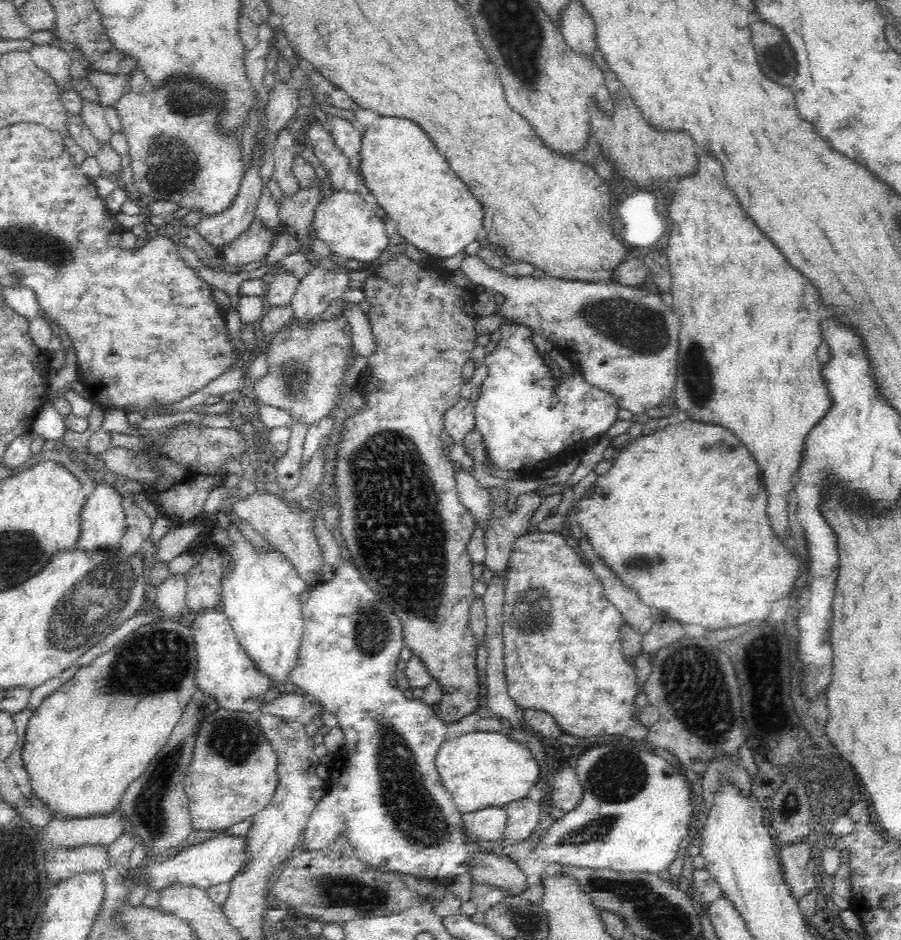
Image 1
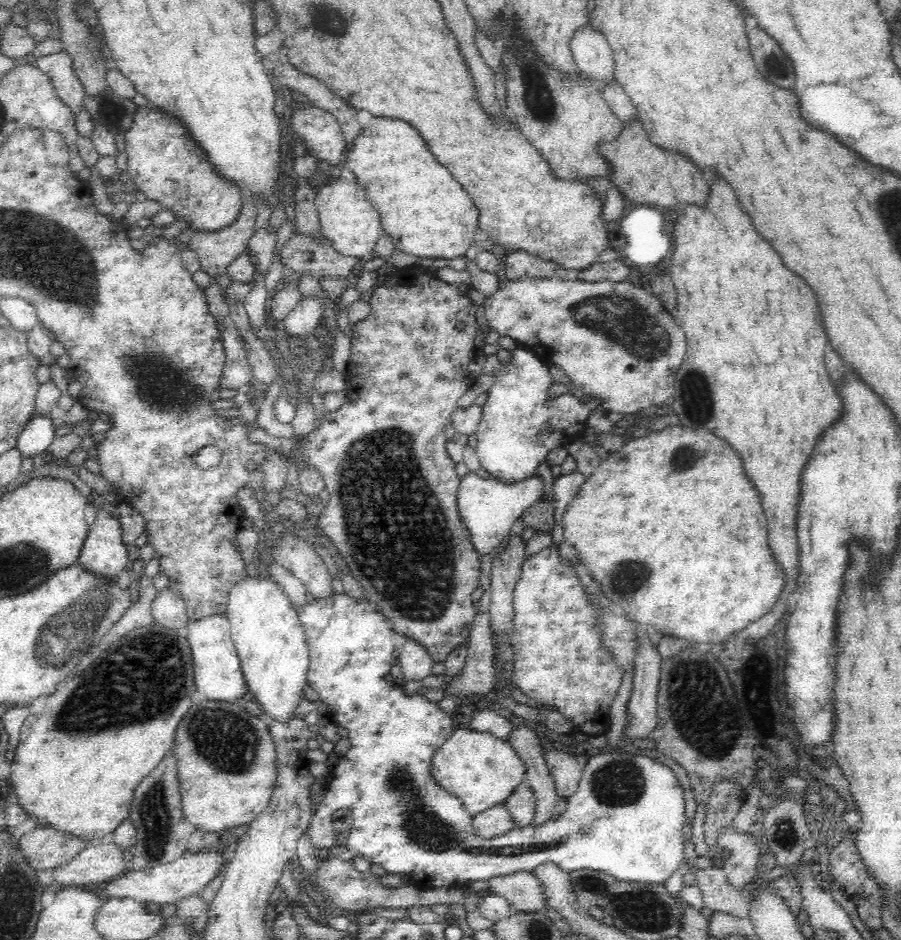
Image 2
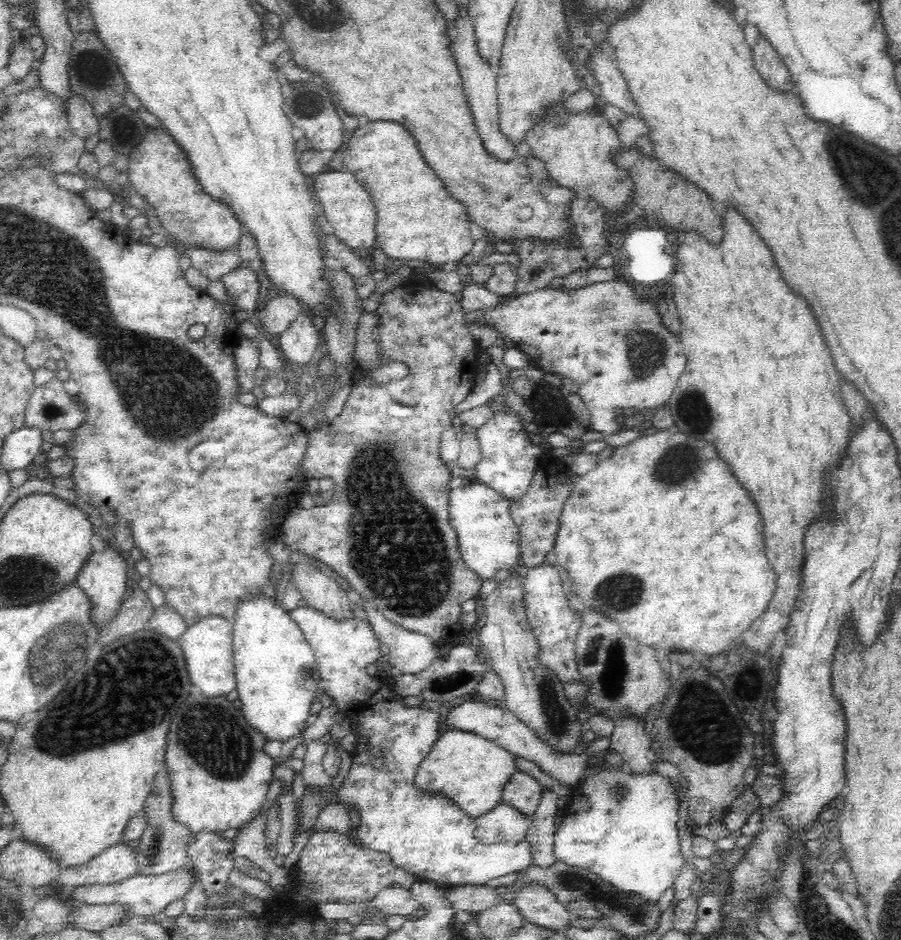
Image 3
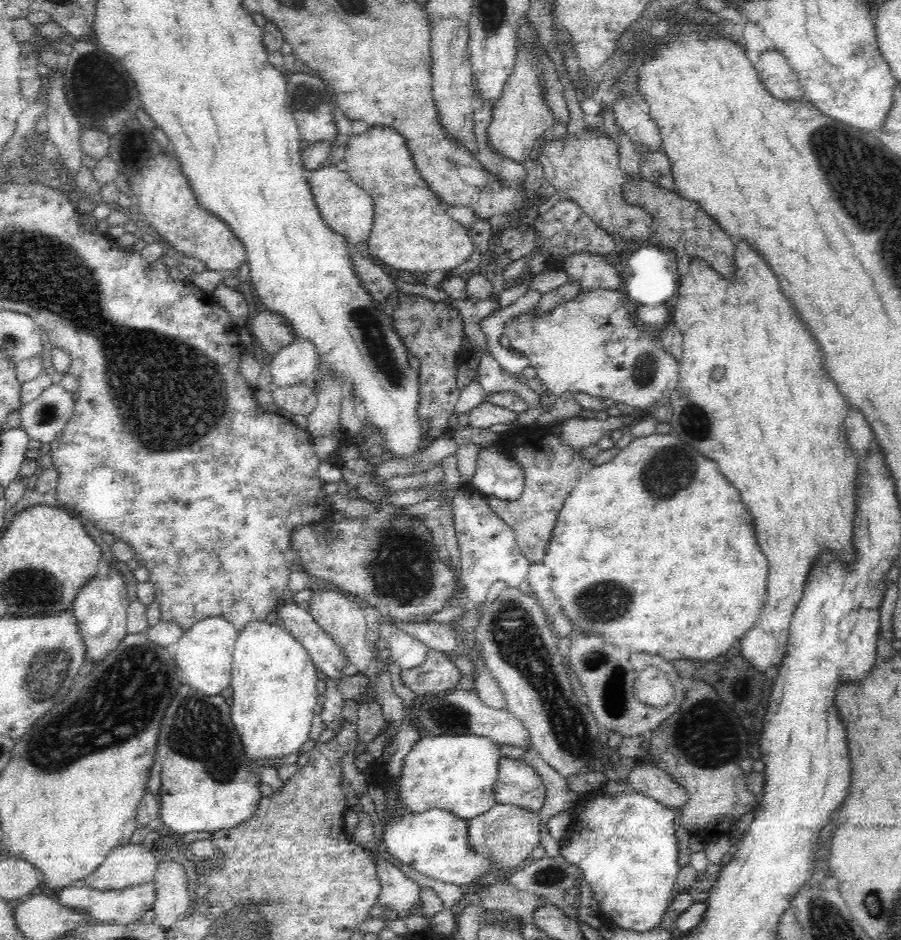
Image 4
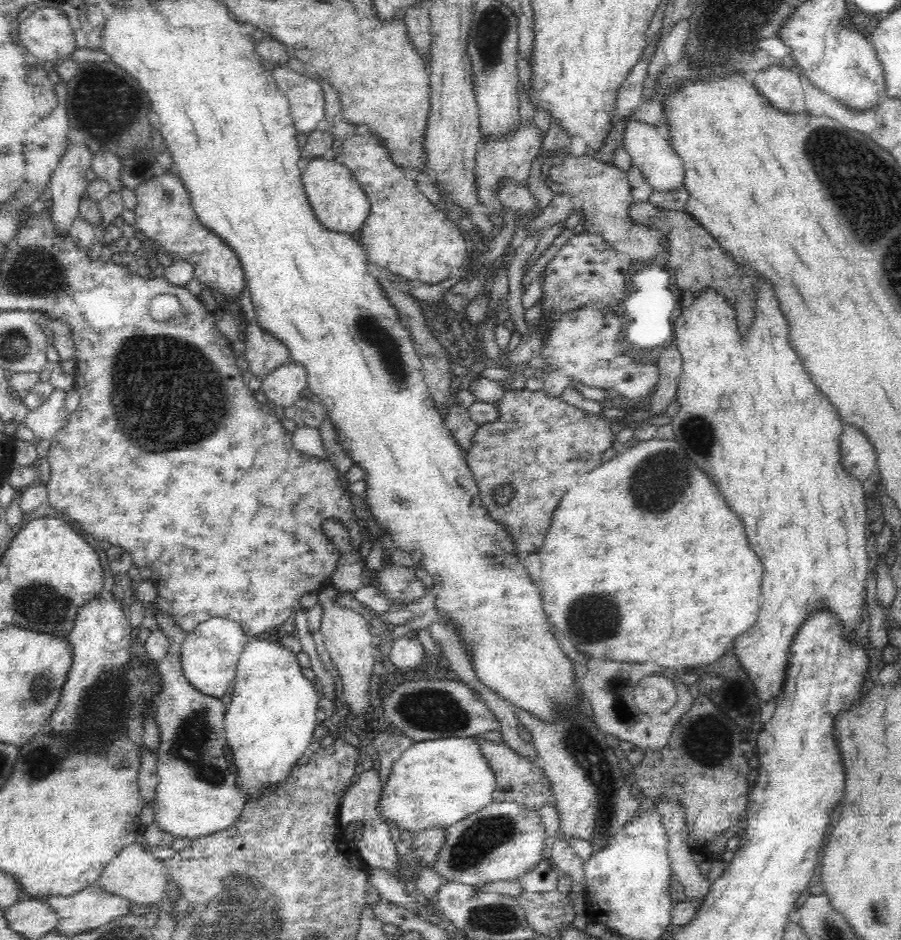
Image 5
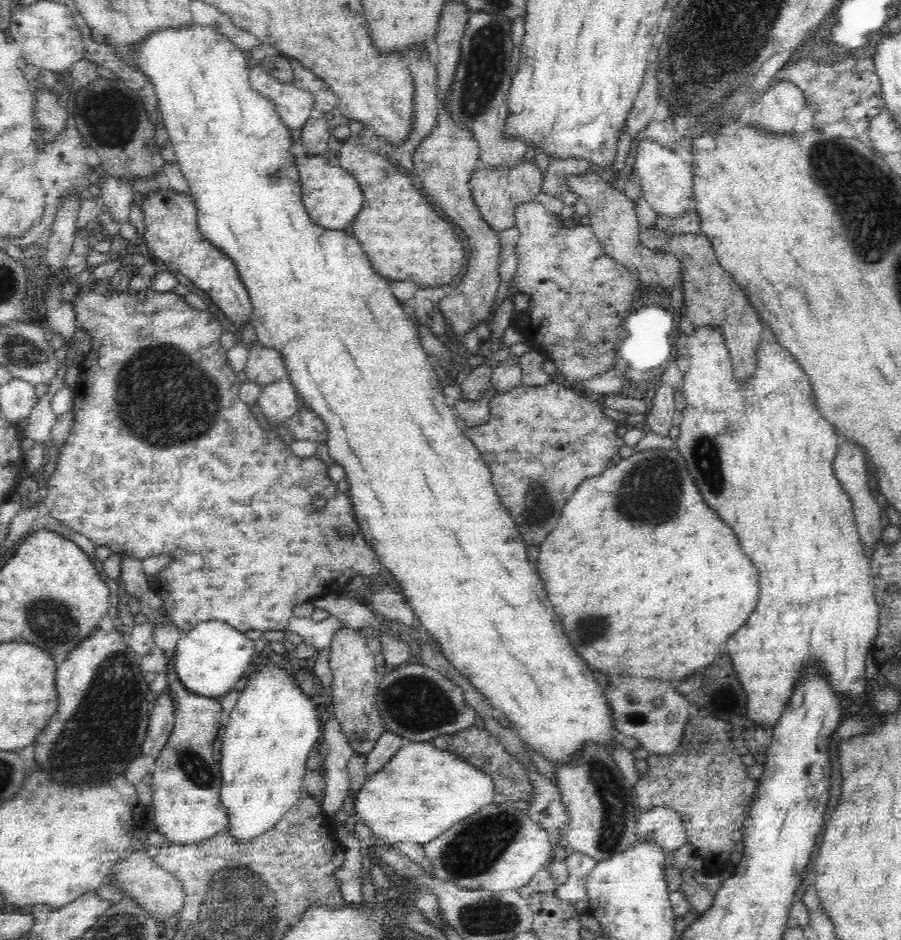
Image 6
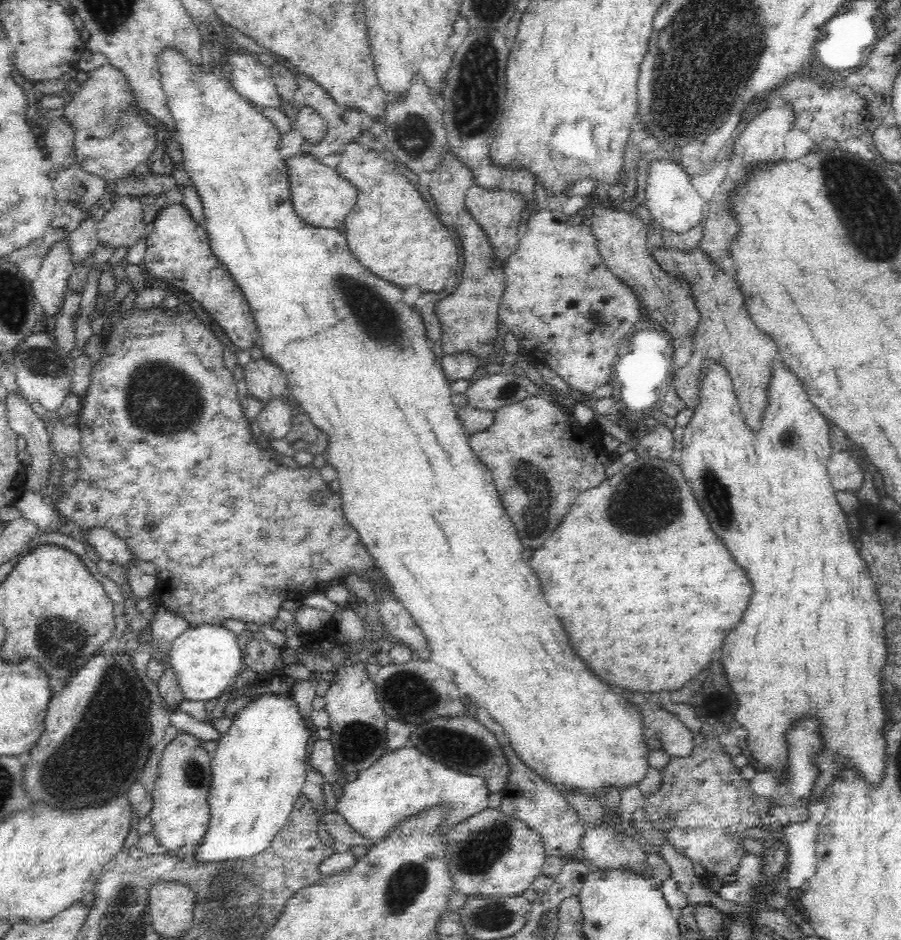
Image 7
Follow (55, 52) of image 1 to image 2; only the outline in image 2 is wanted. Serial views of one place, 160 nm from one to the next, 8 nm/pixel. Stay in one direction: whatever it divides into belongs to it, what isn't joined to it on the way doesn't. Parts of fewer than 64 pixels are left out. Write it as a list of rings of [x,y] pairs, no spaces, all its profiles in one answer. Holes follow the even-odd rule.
[[[62,50],[50,56],[40,56],[34,64],[50,79],[56,94],[72,109],[74,116],[80,114],[85,93],[68,52]]]

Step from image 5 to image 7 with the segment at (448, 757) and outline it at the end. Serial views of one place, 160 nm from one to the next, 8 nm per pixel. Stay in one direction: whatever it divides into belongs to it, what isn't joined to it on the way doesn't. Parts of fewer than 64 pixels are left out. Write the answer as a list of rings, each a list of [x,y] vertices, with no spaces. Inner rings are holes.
[[[406,746],[386,753],[377,764],[357,775],[342,788],[336,812],[344,816],[354,831],[377,841],[391,838],[404,822],[438,811],[438,808],[444,816],[437,822],[431,836],[443,834],[459,822],[489,808],[491,793],[484,778],[452,770],[428,758],[418,748]]]

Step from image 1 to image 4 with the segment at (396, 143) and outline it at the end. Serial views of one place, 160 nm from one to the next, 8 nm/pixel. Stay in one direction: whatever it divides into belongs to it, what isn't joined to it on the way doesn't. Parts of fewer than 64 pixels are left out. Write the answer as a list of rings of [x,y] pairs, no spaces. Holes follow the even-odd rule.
[[[380,125],[353,135],[343,160],[352,181],[374,198],[374,226],[363,246],[367,253],[392,266],[394,273],[425,274],[439,270],[449,274],[468,261],[474,251],[468,229],[454,222],[428,188],[416,170],[412,153],[400,131]]]

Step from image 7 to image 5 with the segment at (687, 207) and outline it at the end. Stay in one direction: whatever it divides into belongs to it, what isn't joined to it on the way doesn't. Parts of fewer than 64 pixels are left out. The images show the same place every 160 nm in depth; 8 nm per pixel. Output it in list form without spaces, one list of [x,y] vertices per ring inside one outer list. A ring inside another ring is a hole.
[[[632,117],[624,120],[624,134],[622,134],[623,147],[631,156],[631,160],[642,171],[642,175],[650,181],[653,190],[665,191],[674,187],[683,185],[683,166],[682,161],[677,154],[671,149],[671,146],[658,134],[656,126],[640,121],[640,119],[632,119]]]

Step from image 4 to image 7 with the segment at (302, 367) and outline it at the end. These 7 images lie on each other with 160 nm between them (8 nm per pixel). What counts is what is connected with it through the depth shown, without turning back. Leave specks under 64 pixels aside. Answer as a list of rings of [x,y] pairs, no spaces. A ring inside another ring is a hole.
[[[285,395],[282,398],[272,398],[270,402],[263,404],[256,420],[261,428],[262,438],[268,441],[285,438],[293,420],[292,408]]]

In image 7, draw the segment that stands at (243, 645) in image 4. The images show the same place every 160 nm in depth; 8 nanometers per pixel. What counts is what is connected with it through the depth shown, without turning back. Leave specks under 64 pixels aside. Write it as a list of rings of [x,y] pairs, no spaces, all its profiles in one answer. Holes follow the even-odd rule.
[[[262,693],[255,695],[241,707],[233,718],[230,730],[218,740],[217,748],[212,754],[213,776],[208,796],[211,822],[196,857],[207,862],[241,859],[257,855],[271,843],[274,835],[288,820],[297,800],[302,797],[309,760],[306,755],[312,730],[312,724],[304,719],[291,694]]]

